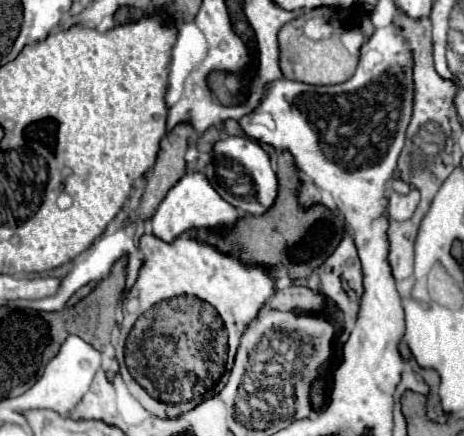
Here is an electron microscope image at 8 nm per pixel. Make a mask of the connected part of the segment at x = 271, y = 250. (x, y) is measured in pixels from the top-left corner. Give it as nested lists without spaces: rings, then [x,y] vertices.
[[[280,152],[278,156],[278,196],[274,206],[264,212],[262,216],[242,216],[236,220],[234,226],[226,228],[226,230],[190,230],[190,236],[200,240],[200,242],[208,242],[212,246],[216,246],[222,252],[230,252],[238,258],[242,258],[244,262],[250,264],[270,264],[270,266],[284,266],[290,274],[290,278],[308,278],[340,244],[342,236],[344,236],[344,220],[340,218],[340,214],[336,216],[334,210],[326,208],[324,204],[312,204],[310,208],[302,208],[298,204],[298,188],[300,188],[300,178],[296,176],[298,168],[294,164],[294,158],[290,152]]]

